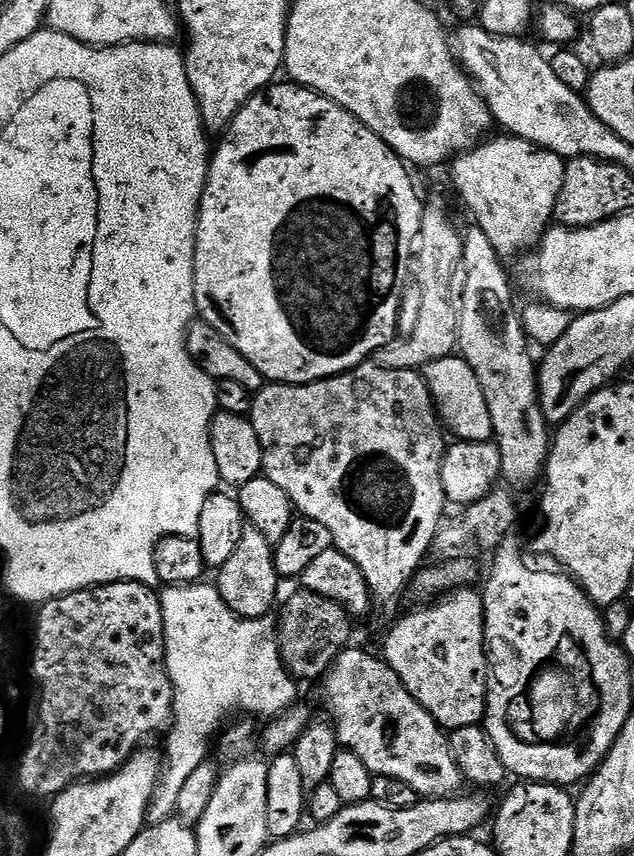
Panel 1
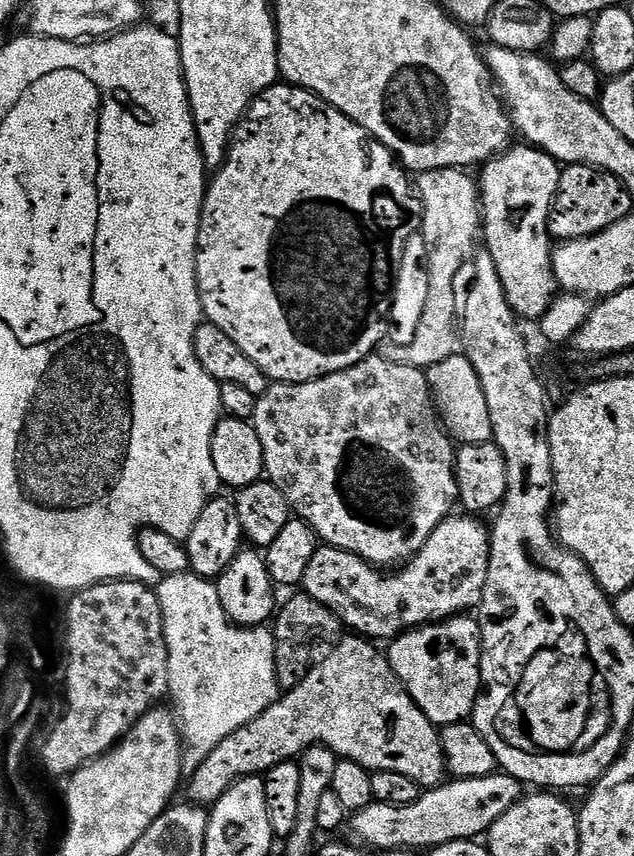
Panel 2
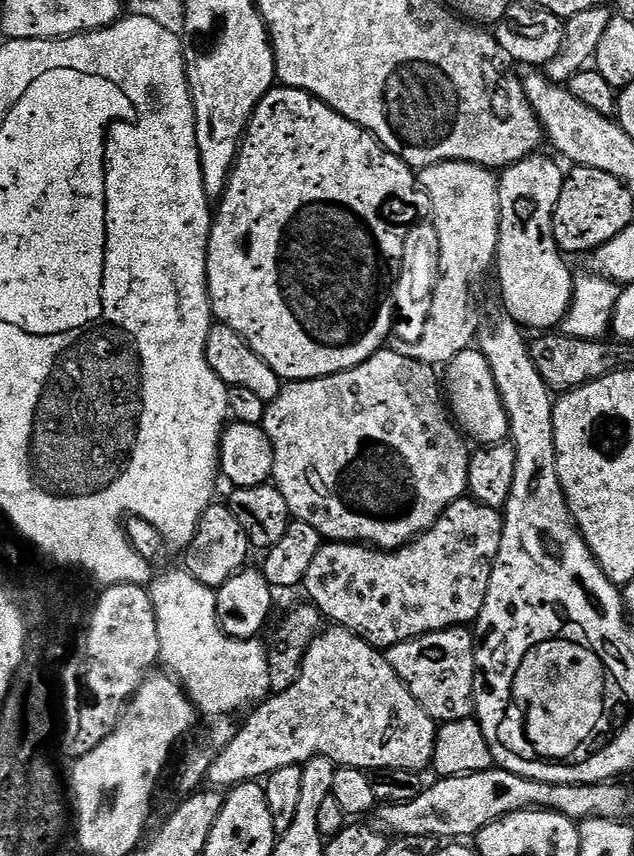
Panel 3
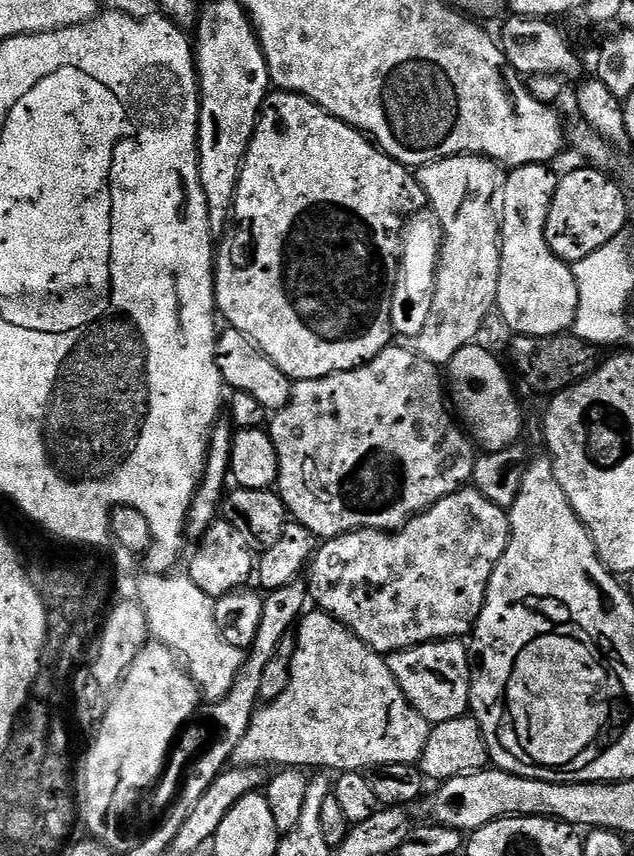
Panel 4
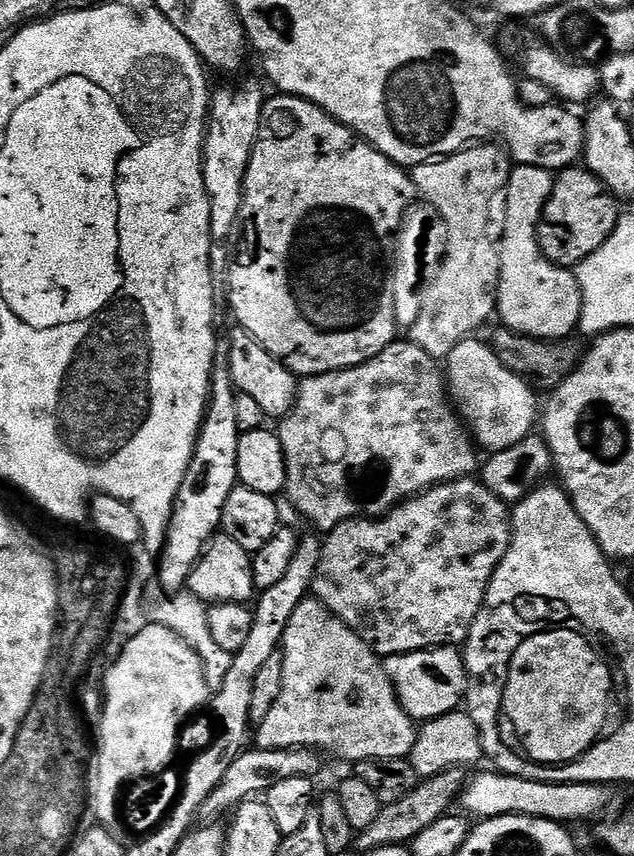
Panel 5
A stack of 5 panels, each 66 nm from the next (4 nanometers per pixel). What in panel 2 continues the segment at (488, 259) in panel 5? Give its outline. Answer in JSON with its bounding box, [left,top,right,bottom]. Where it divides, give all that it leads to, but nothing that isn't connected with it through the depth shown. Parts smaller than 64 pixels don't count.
[383,168,482,370]

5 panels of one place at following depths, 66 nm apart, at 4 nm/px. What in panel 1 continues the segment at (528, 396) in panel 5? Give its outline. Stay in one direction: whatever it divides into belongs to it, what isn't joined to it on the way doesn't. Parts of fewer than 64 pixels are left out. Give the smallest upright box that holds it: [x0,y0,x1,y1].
[422,354,493,442]

